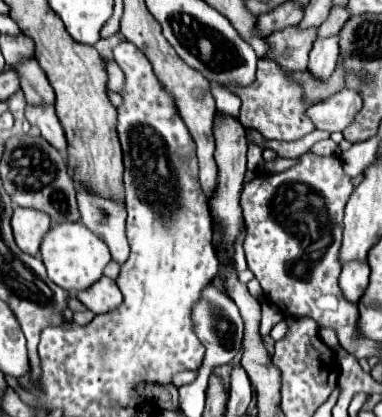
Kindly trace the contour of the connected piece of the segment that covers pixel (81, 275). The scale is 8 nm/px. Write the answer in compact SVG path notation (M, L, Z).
M80 221L76 223L58 223L48 229L40 243L40 259L46 265L48 277L64 287L70 295L76 295L76 291L88 289L92 283L96 283L102 277L104 267L110 263L110 251L104 241L100 241L92 231L88 231Z

